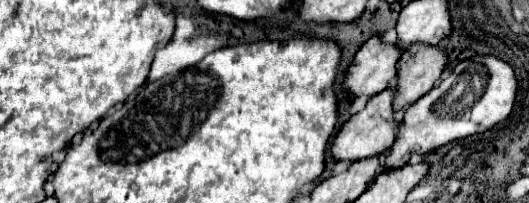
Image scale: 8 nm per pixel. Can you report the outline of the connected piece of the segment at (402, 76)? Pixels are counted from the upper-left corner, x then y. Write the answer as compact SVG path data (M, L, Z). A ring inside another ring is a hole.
M414 44L404 50L396 64L396 84L392 100L394 112L402 112L406 106L422 98L440 78L446 64L448 58L442 48Z

